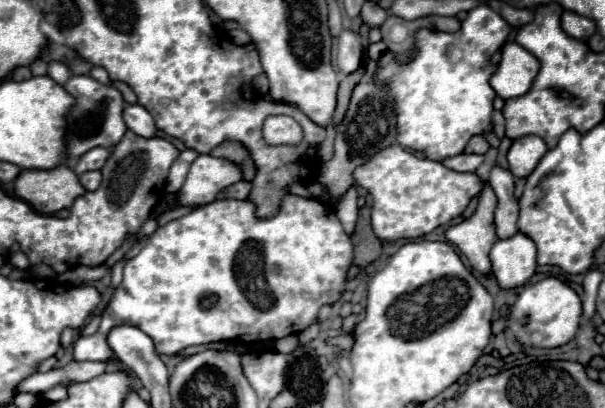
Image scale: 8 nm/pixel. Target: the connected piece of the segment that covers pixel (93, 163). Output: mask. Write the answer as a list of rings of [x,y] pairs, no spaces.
[[[92,148],[90,152],[86,152],[86,156],[82,156],[82,160],[78,160],[78,164],[72,168],[78,176],[90,170],[100,170],[106,160],[110,156],[110,148]]]

